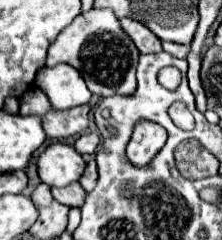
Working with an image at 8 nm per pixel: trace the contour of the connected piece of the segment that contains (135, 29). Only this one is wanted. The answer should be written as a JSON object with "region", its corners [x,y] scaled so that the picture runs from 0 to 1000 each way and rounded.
{"region":[[[545,75],[545,117],[563,125],[563,142],[608,175],[608,192],[626,200],[635,225],[653,217],[716,217],[725,208],[725,167],[698,158],[698,142],[635,108],[635,92],[599,83],[599,75]]]}

